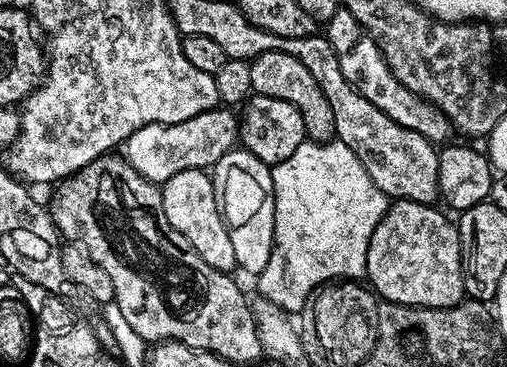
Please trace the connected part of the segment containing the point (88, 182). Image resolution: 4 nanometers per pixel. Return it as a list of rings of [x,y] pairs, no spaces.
[[[103,155],[95,159],[92,163],[88,163],[88,167],[84,167],[73,177],[67,177],[65,181],[57,186],[58,194],[54,197],[54,206],[49,206],[48,212],[57,225],[59,234],[67,242],[80,245],[88,251],[88,255],[92,255],[92,259],[96,259],[96,263],[100,263],[100,267],[104,267],[104,271],[108,271],[109,277],[112,279],[112,287],[114,288],[113,302],[118,304],[121,314],[128,319],[129,326],[136,331],[137,335],[143,338],[149,338],[151,334],[157,335],[165,329],[171,316],[176,312],[175,303],[167,301],[158,301],[156,291],[154,289],[146,289],[146,281],[142,281],[140,277],[136,277],[134,273],[124,273],[124,263],[120,263],[116,257],[108,257],[108,241],[104,241],[102,231],[100,231],[100,221],[94,219],[94,213],[90,209],[92,199],[94,199],[94,191],[98,187],[98,177],[106,175],[106,173],[116,173],[118,179],[124,175],[132,175],[132,187],[153,187],[155,182],[146,181],[127,163],[125,157],[121,155]]]

